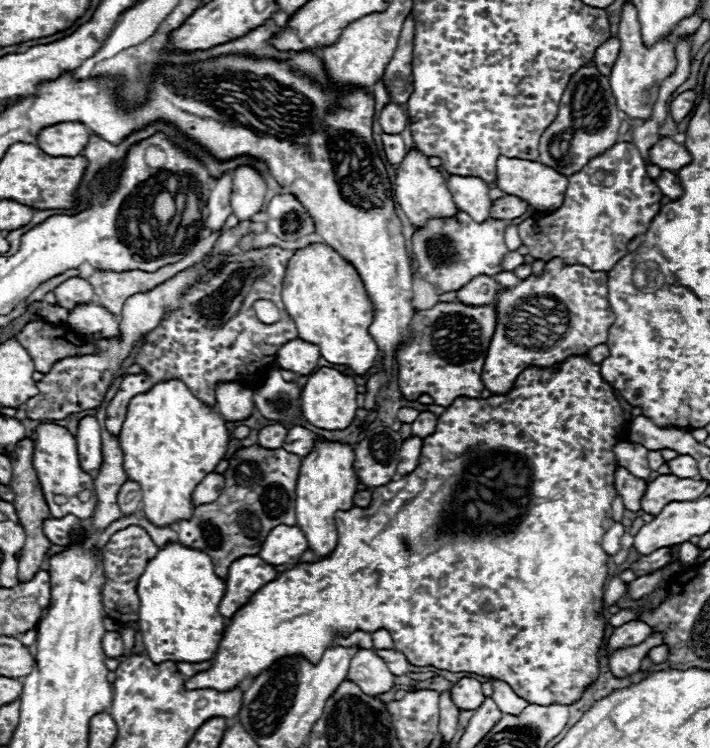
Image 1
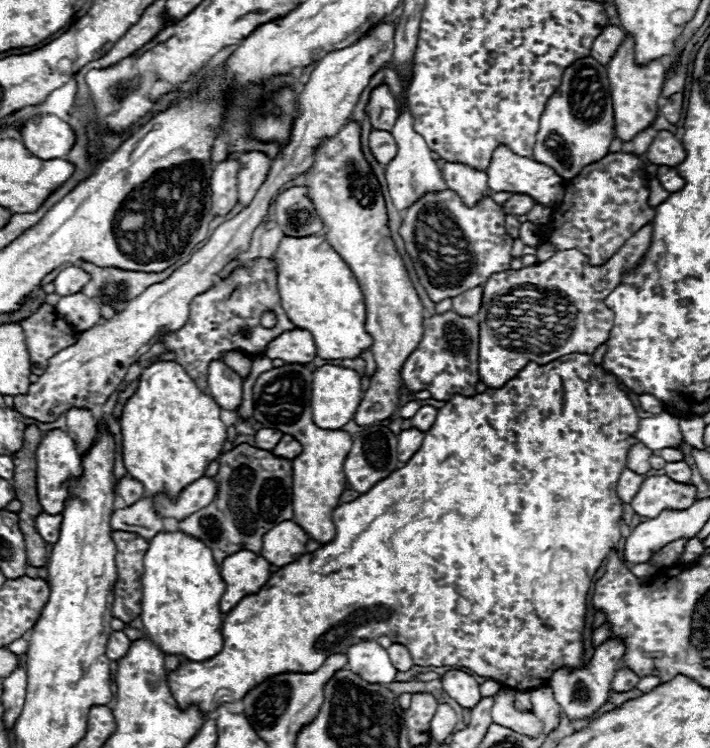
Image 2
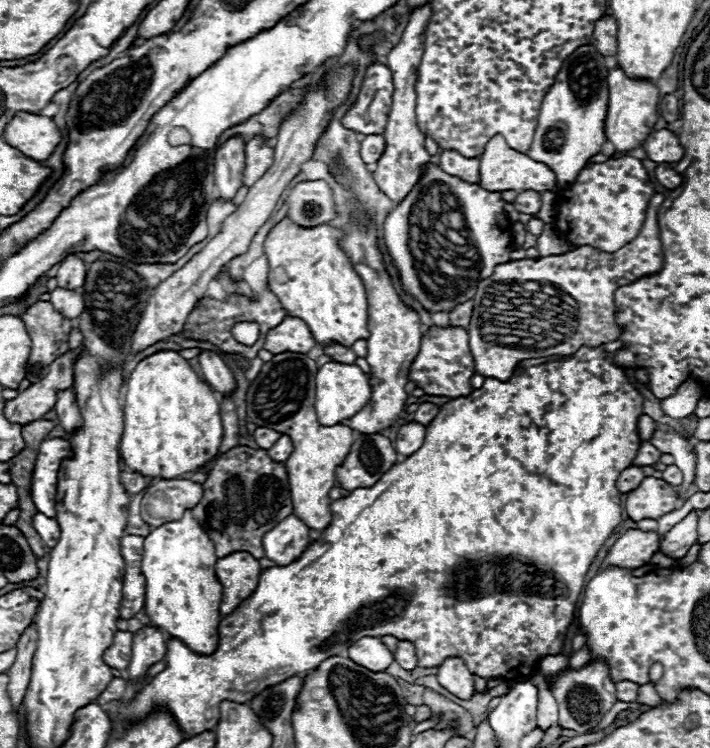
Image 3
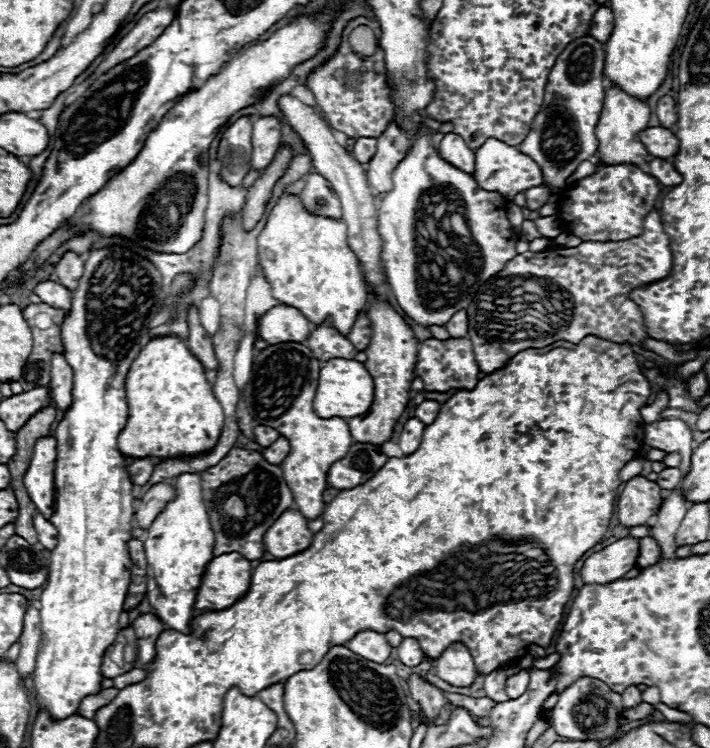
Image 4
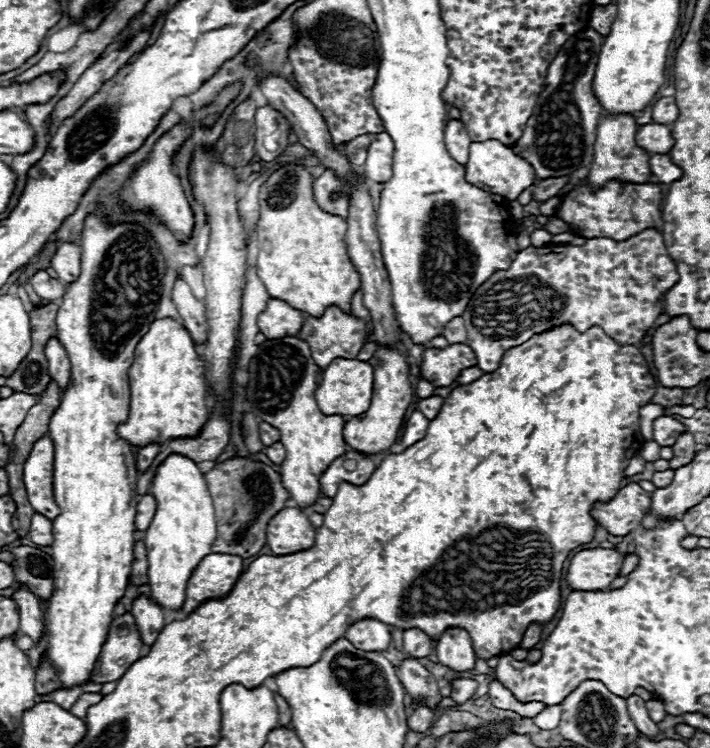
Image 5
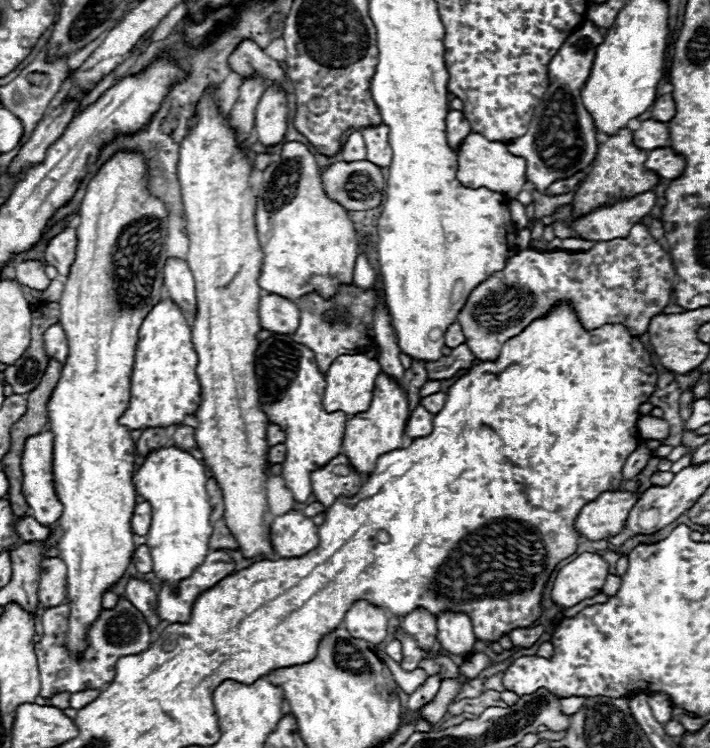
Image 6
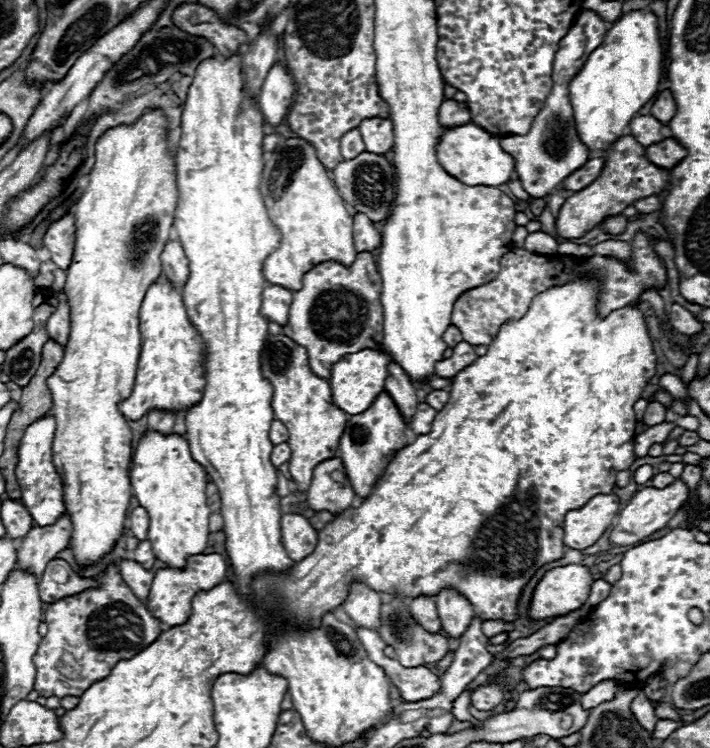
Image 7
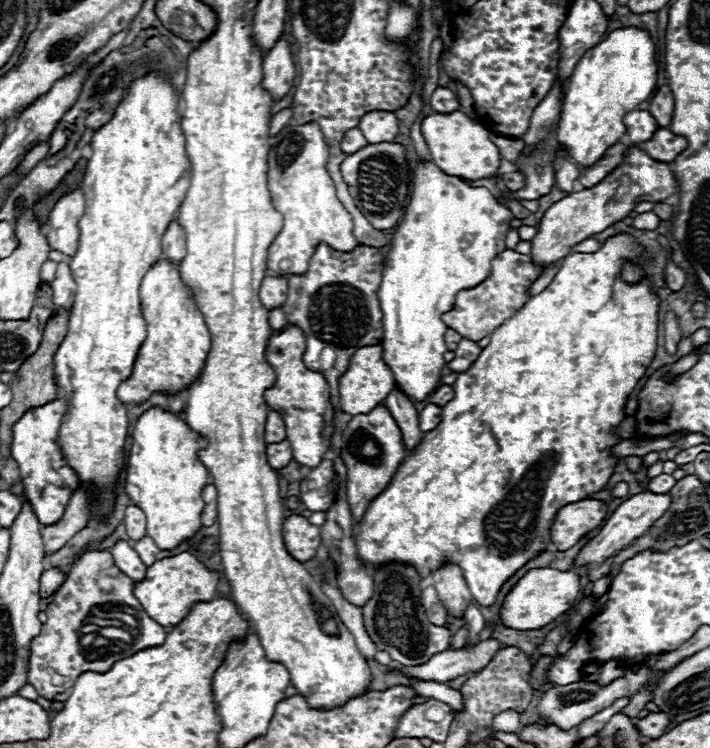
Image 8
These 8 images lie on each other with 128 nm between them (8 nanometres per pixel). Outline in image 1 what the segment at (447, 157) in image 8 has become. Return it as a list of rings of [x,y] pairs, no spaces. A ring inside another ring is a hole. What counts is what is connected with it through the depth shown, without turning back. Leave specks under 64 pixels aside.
[[[500,156],[496,162],[496,186],[506,194],[512,194],[512,196],[526,200],[540,214],[548,214],[548,212],[554,212],[556,208],[562,206],[564,192],[568,188],[568,178],[564,174],[556,172],[554,168],[544,166],[540,162]]]

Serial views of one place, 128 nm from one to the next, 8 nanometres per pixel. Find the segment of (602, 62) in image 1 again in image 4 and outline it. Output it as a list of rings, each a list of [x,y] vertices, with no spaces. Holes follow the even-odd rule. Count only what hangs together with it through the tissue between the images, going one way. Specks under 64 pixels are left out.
[[[600,6],[600,10],[596,10],[594,18],[592,18],[592,26],[590,26],[590,34],[598,40],[598,42],[606,42],[612,34],[614,28],[614,18],[612,18],[612,10],[606,6]]]

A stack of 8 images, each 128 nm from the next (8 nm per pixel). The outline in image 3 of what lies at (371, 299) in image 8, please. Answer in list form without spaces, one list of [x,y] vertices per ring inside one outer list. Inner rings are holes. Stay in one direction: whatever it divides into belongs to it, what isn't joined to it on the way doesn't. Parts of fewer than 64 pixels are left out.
[[[330,344],[330,346],[322,346],[324,354],[330,356],[332,360],[336,362],[344,362],[344,364],[352,364],[356,360],[356,354],[352,352],[352,348],[346,348],[346,346],[340,346],[340,344]]]

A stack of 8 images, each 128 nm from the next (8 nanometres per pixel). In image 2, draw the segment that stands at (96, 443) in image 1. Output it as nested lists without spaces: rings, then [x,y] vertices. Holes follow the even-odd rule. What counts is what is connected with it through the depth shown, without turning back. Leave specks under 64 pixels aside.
[[[72,408],[66,412],[66,434],[74,440],[78,454],[82,456],[94,442],[96,420],[86,408]]]

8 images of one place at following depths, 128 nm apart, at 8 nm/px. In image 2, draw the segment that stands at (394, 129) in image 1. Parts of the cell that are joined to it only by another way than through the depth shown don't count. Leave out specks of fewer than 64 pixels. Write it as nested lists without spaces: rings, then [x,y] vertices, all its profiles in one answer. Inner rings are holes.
[[[380,84],[372,90],[366,114],[370,118],[370,124],[376,130],[390,130],[396,122],[396,100],[390,92],[388,84]]]

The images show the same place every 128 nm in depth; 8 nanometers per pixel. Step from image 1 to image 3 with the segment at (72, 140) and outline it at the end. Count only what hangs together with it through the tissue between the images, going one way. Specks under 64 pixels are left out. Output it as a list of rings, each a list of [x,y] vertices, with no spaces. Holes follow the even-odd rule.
[[[18,112],[4,128],[2,138],[16,150],[20,150],[24,156],[32,160],[46,160],[58,142],[62,140],[60,130],[52,122],[52,118]]]

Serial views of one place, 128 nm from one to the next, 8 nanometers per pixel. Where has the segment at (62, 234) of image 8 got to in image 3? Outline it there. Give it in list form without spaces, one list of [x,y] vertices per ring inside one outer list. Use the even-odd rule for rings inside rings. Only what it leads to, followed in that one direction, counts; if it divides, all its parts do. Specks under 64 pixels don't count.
[[[66,256],[60,264],[60,270],[56,274],[56,280],[58,280],[58,286],[64,286],[66,290],[76,290],[84,284],[84,278],[86,278],[86,270],[88,266],[76,258],[76,256]]]

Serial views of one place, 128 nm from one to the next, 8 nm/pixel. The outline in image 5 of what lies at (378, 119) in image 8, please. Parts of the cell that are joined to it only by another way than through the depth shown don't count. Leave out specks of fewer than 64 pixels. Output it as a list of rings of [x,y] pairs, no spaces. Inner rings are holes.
[[[382,132],[380,138],[372,138],[368,146],[368,158],[362,166],[366,176],[374,182],[386,182],[392,176],[392,154],[394,144],[386,132]]]

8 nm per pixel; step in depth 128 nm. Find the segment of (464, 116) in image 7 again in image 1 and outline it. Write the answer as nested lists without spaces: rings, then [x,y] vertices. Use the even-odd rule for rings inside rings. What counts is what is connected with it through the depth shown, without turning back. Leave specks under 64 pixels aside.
[[[448,176],[448,190],[454,196],[454,202],[460,210],[470,214],[476,222],[482,222],[490,214],[490,184],[486,184],[478,176]]]

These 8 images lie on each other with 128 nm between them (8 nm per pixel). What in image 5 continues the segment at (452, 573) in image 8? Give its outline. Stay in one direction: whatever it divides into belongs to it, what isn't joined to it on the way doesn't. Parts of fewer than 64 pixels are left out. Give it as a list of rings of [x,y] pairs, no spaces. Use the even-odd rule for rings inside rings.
[[[448,628],[436,642],[438,662],[454,672],[466,672],[474,668],[476,652],[472,640],[464,628]]]

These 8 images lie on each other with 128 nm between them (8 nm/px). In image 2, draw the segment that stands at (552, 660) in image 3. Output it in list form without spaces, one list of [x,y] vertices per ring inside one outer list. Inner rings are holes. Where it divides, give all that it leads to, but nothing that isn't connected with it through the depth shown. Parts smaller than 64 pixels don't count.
[[[606,640],[602,646],[598,646],[594,650],[594,656],[576,670],[568,670],[568,668],[558,668],[552,678],[548,680],[548,686],[552,688],[552,694],[562,710],[562,714],[570,720],[580,720],[580,718],[592,718],[602,704],[606,704],[606,700],[610,698],[610,690],[612,690],[612,678],[616,674],[616,670],[620,668],[620,660],[624,656],[624,644],[620,640]]]

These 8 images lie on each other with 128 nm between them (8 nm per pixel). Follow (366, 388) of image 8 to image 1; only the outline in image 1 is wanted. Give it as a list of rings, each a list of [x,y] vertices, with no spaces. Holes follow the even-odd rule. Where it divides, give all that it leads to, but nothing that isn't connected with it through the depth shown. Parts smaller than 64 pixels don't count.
[[[318,368],[310,374],[302,390],[302,414],[312,426],[324,430],[344,430],[354,422],[354,414],[358,410],[356,394],[356,382],[352,376],[344,376],[334,368]]]

